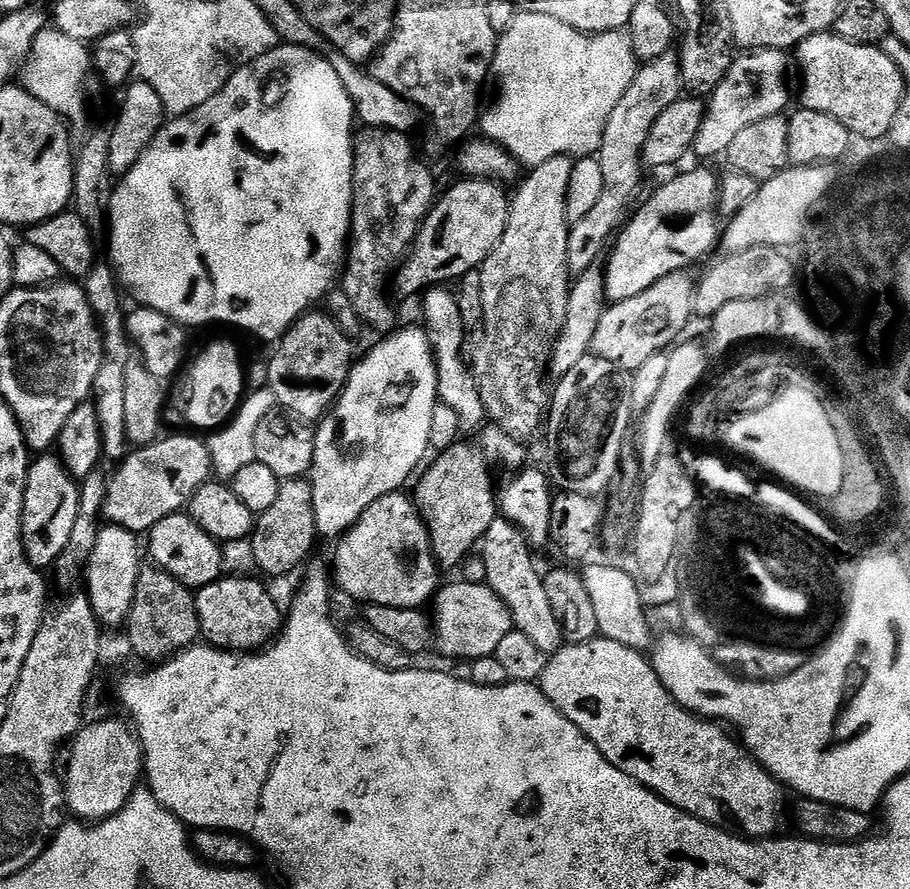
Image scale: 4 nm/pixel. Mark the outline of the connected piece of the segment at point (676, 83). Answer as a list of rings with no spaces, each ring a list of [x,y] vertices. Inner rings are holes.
[[[675,51],[662,54],[662,58],[654,58],[637,67],[634,82],[630,82],[626,94],[622,94],[618,106],[614,106],[614,111],[606,122],[604,144],[598,153],[604,179],[602,198],[598,198],[598,206],[594,206],[586,218],[571,225],[568,233],[568,270],[573,277],[597,267],[601,263],[600,255],[609,251],[614,237],[621,231],[626,220],[624,211],[631,206],[632,199],[640,188],[644,144],[650,138],[650,130],[660,115],[674,106],[676,100],[681,99],[684,91],[680,57]]]

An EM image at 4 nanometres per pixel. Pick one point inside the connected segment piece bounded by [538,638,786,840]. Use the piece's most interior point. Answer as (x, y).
(615, 697)

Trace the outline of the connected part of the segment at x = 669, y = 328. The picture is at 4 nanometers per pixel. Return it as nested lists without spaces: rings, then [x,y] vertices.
[[[687,271],[675,272],[634,298],[609,303],[594,333],[592,352],[625,370],[639,370],[646,358],[671,349],[685,335],[688,315],[694,312],[694,284],[688,281],[688,275]]]

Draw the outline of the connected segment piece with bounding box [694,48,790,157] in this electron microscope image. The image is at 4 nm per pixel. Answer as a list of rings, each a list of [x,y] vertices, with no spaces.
[[[758,48],[740,55],[733,59],[726,78],[722,78],[722,82],[710,94],[704,113],[704,125],[694,145],[695,155],[723,157],[728,151],[730,142],[734,142],[735,136],[741,130],[746,130],[746,126],[754,126],[754,122],[762,122],[762,118],[778,116],[785,111],[783,108],[788,104],[789,53],[783,48]]]

